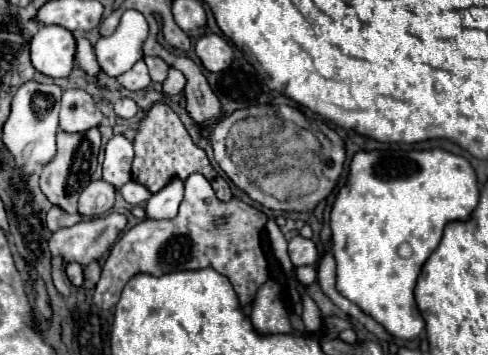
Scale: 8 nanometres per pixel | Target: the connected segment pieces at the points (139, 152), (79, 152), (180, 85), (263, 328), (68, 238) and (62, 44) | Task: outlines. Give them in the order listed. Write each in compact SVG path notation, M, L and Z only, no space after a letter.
M157 102L145 112L145 118L141 120L141 124L137 128L137 134L133 138L133 148L135 148L135 158L133 158L133 164L131 164L131 176L133 176L135 182L143 184L149 192L159 192L171 180L171 176L175 176L175 174L181 176L183 180L187 180L189 174L199 172L211 182L217 198L221 198L225 202L233 198L233 194L229 190L229 184L213 170L205 150L201 150L191 140L189 132L185 130L179 116L173 112L173 108L169 104Z
M91 128L91 130L79 132L79 134L67 134L63 130L57 132L57 154L51 162L47 162L47 166L43 166L43 172L39 178L41 190L51 204L63 208L69 214L77 212L77 198L79 198L81 190L89 184L91 174L97 168L99 148L101 148L99 128Z
M169 68L169 74L167 74L167 80L163 82L163 92L165 94L169 94L169 96L173 96L173 94L179 94L183 88L185 88L185 76L179 72L179 70L175 70L175 68Z
M267 280L255 294L251 322L255 330L263 334L285 334L291 330L291 322L279 290L281 286L275 280Z
M119 212L83 220L71 228L53 232L49 250L53 256L63 256L65 262L79 262L81 266L87 266L89 262L99 260L113 246L125 226L127 216Z
M43 26L31 40L31 62L45 76L69 76L75 68L75 46L75 36L67 28Z

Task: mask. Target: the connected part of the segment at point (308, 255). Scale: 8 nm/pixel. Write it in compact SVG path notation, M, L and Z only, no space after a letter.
M295 236L289 240L289 258L293 262L293 266L313 266L317 262L317 246L313 240L307 240L303 236Z

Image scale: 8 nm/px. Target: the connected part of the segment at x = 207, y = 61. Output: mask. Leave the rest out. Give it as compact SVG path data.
M217 34L201 36L195 44L195 52L197 52L197 58L201 60L201 64L209 72L221 72L221 70L229 68L231 60L233 60L231 46L227 44L225 38L221 38Z

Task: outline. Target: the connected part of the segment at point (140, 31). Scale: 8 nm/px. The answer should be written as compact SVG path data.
M129 10L121 16L117 30L111 36L101 36L95 44L95 56L107 76L121 76L137 60L143 58L141 46L149 34L147 20L141 12Z

